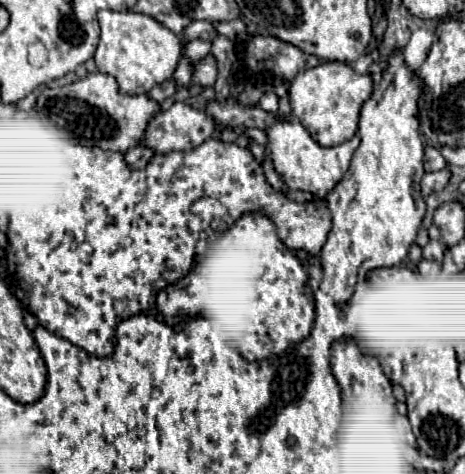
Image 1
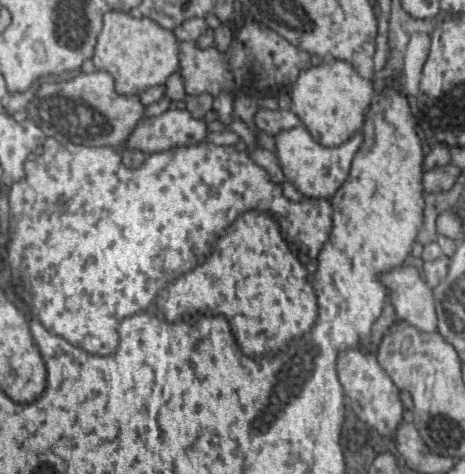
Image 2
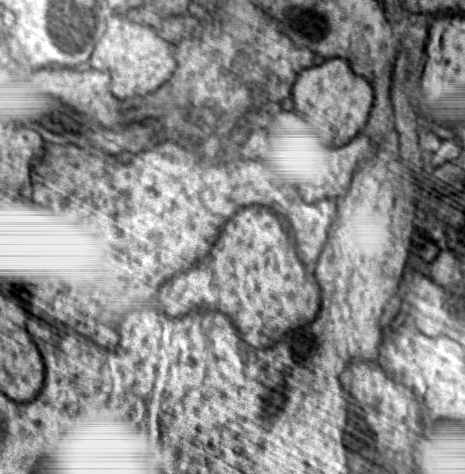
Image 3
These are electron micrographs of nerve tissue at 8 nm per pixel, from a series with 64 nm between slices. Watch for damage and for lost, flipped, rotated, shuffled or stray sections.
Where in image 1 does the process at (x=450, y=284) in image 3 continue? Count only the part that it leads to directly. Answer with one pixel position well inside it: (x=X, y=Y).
(x=429, y=270)

